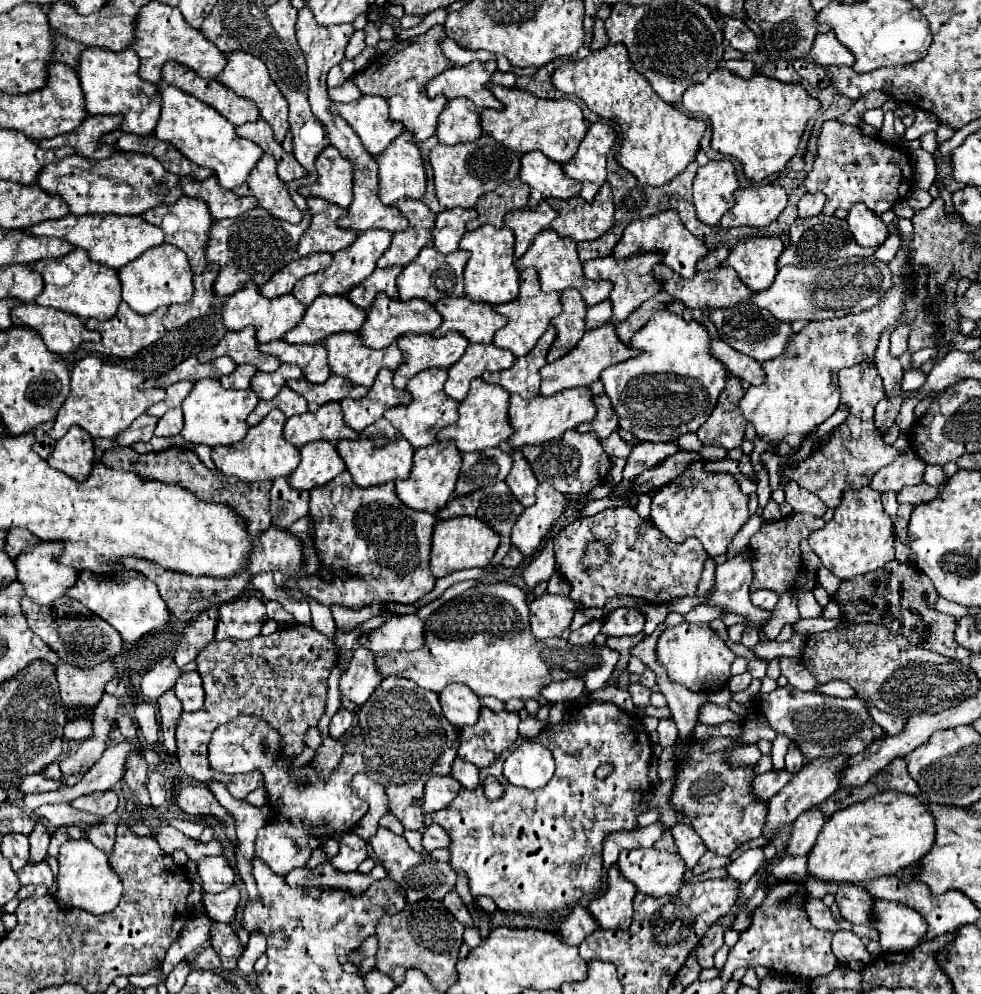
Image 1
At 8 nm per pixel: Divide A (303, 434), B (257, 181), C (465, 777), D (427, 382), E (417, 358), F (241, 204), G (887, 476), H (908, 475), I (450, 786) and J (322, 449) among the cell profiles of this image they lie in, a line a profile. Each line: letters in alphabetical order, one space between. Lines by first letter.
A
B
C
D
E
F
G H
I
J

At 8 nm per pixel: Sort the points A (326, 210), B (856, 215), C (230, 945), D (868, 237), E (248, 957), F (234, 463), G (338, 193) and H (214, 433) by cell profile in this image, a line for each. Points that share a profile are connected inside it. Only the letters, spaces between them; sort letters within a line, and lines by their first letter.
A
B D
C
E
F
G
H

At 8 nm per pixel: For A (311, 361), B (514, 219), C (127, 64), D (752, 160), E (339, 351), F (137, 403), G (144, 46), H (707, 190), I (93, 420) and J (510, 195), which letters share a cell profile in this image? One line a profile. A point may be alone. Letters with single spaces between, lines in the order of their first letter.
A
B
C
D
E
F I
G
H
J

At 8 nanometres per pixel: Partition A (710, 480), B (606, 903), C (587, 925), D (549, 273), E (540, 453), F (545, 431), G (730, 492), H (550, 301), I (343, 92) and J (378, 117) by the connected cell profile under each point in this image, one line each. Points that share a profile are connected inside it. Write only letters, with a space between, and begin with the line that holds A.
A G
B
C
D
E
F
H
I
J

